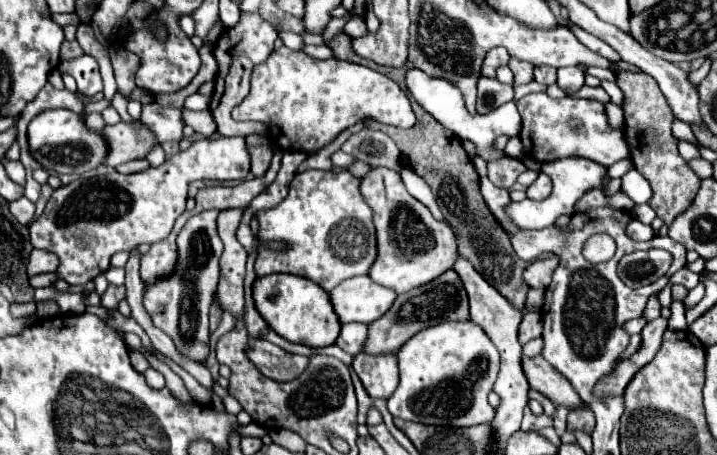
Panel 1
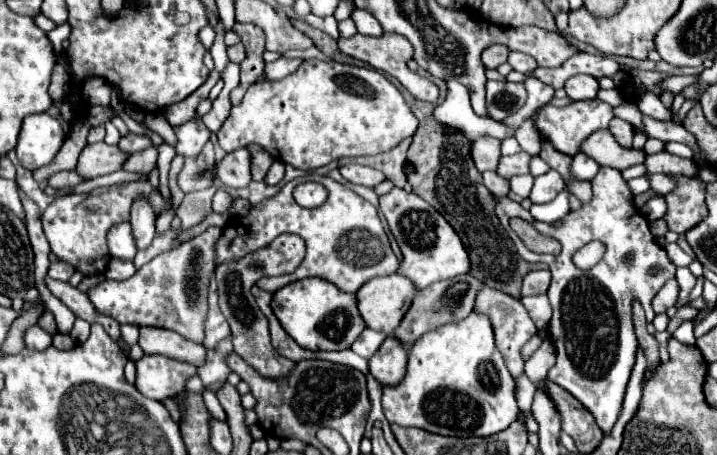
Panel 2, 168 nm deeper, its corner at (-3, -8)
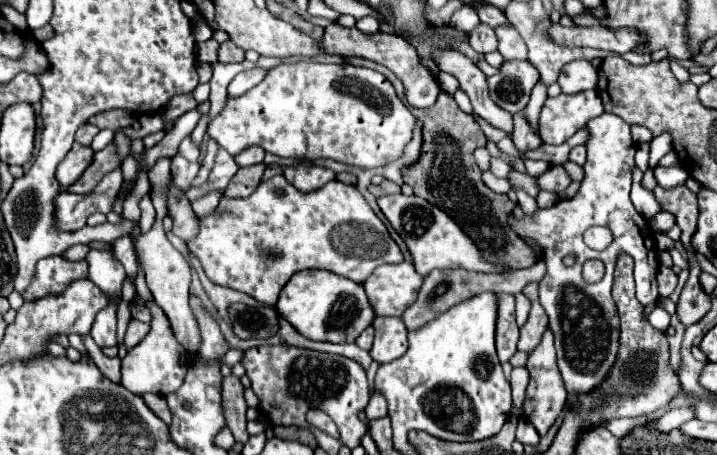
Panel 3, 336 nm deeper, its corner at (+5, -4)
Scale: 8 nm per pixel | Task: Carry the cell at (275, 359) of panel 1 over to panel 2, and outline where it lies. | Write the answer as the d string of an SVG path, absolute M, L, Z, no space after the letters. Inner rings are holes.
M276 238L272 244L236 260L236 262L224 262L222 266L216 268L216 280L218 280L218 294L220 294L220 310L224 318L228 320L232 328L232 342L234 342L234 352L242 356L250 366L254 366L262 376L268 378L280 378L290 374L294 364L276 350L272 350L270 344L270 332L268 332L268 318L260 312L256 302L252 300L250 288L262 278L262 276L282 276L290 274L300 266L304 260L306 246L302 238Z

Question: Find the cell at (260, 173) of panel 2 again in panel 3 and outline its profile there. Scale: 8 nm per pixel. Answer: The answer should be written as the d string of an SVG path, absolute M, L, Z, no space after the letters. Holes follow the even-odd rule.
M254 164L250 168L240 168L236 172L236 176L230 180L228 188L224 190L224 196L228 196L228 198L246 198L246 196L250 196L258 188L264 170L266 170L264 164Z

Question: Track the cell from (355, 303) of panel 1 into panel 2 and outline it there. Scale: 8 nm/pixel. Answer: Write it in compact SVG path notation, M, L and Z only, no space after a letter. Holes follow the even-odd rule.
M402 274L378 276L358 290L358 308L368 328L392 334L408 312L416 286Z

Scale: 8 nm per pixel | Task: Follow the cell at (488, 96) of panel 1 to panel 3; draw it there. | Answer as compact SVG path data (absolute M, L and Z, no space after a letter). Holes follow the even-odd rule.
M504 62L500 74L488 78L490 98L502 110L518 114L528 104L530 92L538 82L538 70L528 62Z

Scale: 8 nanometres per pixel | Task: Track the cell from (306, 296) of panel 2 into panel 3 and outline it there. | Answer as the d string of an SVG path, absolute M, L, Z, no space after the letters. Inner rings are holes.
M326 270L296 272L282 288L280 298L276 302L276 310L304 338L320 342L328 342L332 330L338 332L342 342L354 342L360 336L360 332L368 328L374 320L372 306L368 306L368 298L364 294L362 284L354 284L348 278L342 278Z

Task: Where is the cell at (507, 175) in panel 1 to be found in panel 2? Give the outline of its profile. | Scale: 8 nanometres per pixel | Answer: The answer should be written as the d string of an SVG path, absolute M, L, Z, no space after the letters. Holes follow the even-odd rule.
M518 152L514 156L502 156L498 164L498 174L504 178L512 178L516 174L528 174L530 160L532 160L532 154L528 152Z

